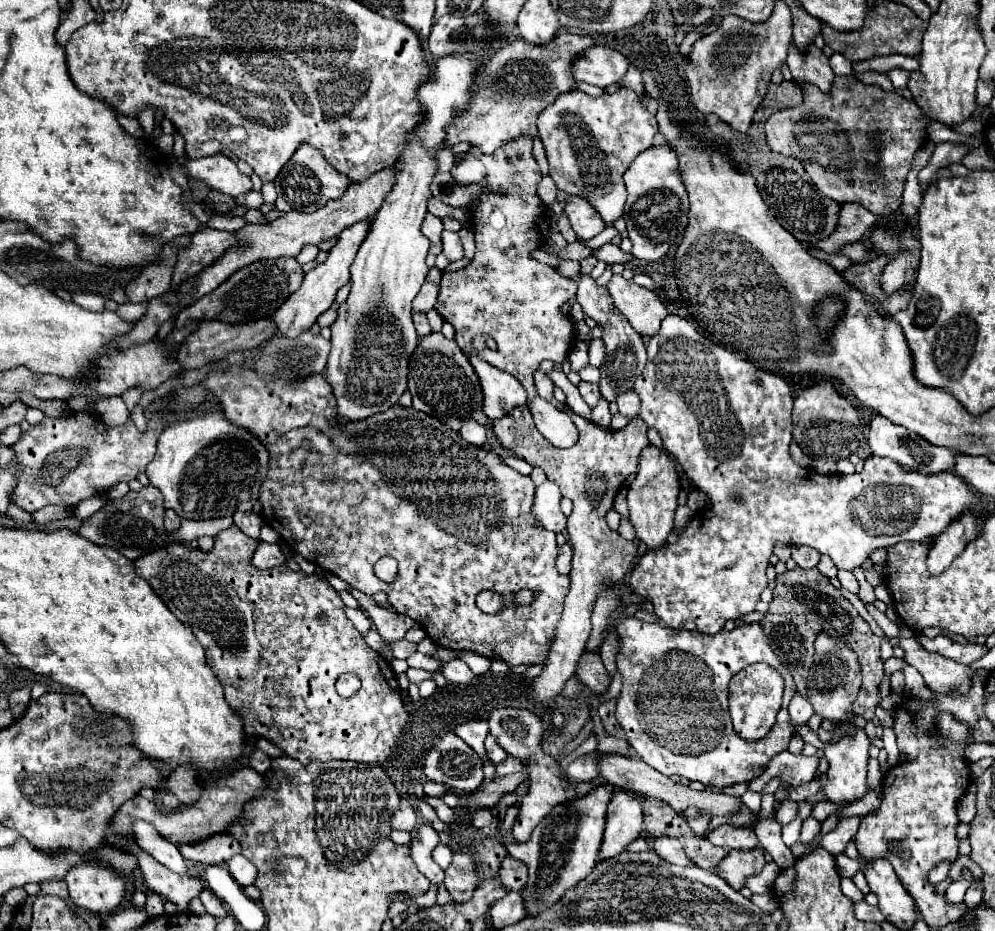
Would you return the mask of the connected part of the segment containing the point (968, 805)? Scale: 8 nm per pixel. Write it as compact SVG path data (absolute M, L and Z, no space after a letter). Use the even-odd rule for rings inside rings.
M966 793L957 805L957 815L959 821L969 824L974 819L974 803L976 803L976 795L974 793Z

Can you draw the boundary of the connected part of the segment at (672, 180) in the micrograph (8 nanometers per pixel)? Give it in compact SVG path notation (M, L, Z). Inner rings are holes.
M654 145L642 151L624 173L624 183L628 189L624 221L634 245L632 255L644 261L656 261L666 255L676 235L686 229L688 223L688 193L678 169L678 155L668 145Z

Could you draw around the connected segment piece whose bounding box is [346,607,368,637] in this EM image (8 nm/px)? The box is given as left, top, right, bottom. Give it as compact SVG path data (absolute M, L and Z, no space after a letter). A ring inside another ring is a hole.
M346 607L346 617L356 625L356 629L360 631L360 635L364 637L366 635L366 615L360 611L360 609L350 609L350 607Z

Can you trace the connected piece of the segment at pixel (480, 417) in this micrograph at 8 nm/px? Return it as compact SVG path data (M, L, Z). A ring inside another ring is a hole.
M432 333L420 339L408 367L408 389L412 393L412 407L416 411L436 417L454 431L462 427L464 419L478 421L482 425L490 423L486 413L482 413L482 387L478 385L474 367L456 341L446 339L442 333Z

